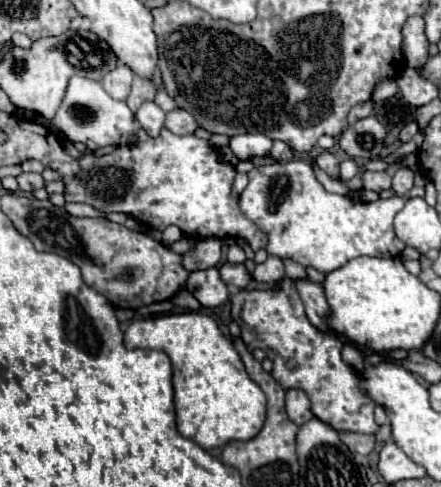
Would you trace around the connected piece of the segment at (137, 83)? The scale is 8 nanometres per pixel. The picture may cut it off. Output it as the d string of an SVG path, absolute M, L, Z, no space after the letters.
M135 76L135 78L133 78L131 94L129 94L129 98L127 98L127 104L129 104L129 108L135 112L135 110L143 104L143 100L153 100L155 94L157 94L157 86L153 84L153 80Z

